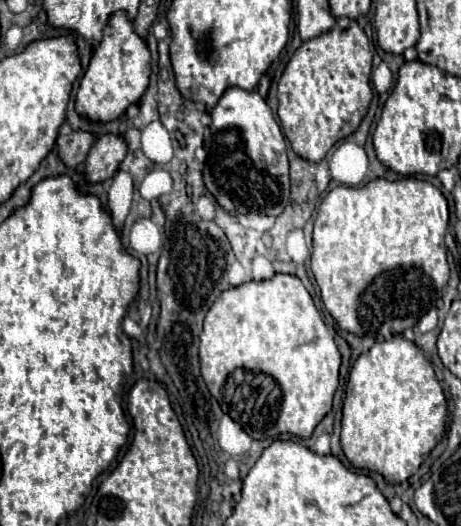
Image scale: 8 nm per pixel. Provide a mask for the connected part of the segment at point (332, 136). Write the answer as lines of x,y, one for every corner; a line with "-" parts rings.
337,18
333,30
299,46
279,80
277,92
279,124
297,156
317,164
341,138
359,128
373,98
371,62
370,41
349,18

